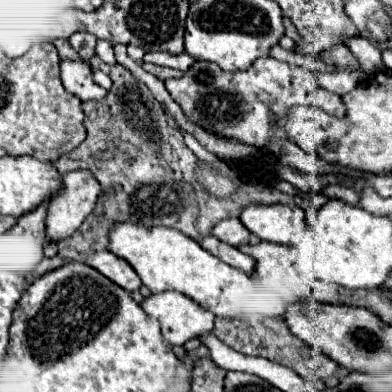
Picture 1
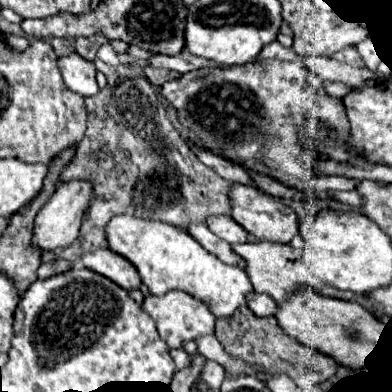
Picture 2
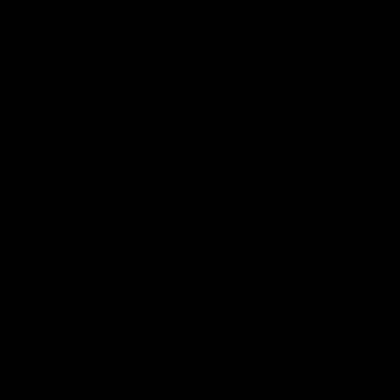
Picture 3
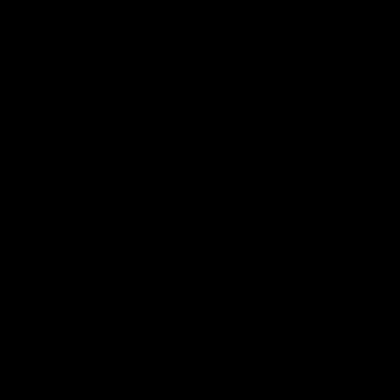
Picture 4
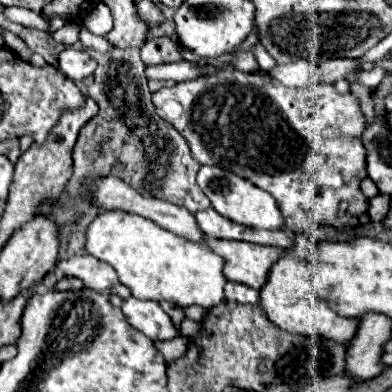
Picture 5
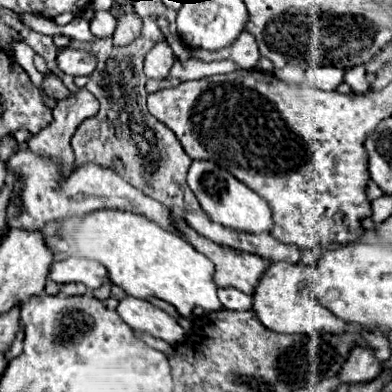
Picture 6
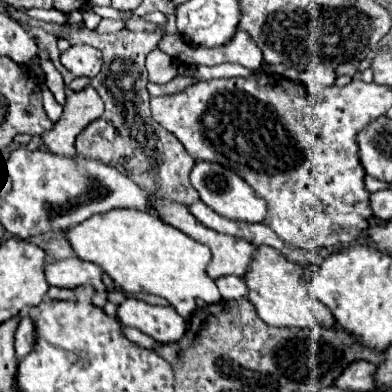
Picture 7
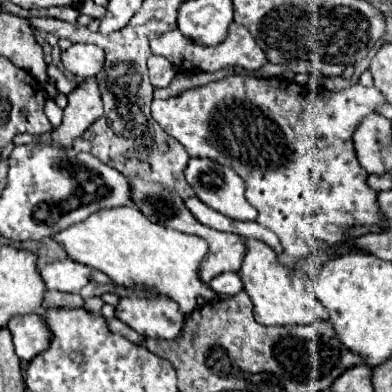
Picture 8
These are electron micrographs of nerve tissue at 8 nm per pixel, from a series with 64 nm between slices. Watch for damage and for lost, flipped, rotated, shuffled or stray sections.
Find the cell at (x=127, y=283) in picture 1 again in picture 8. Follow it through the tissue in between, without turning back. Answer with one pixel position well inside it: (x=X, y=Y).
(x=63, y=277)

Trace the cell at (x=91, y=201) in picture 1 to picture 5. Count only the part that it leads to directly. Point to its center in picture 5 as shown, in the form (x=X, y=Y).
(x=32, y=251)

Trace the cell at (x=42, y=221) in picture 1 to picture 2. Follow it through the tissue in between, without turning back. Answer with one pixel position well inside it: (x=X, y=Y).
(x=15, y=255)

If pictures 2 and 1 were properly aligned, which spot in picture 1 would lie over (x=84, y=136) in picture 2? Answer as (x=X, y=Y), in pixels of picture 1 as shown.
(x=82, y=136)

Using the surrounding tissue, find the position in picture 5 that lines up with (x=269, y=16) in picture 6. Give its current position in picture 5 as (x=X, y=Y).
(x=269, y=15)

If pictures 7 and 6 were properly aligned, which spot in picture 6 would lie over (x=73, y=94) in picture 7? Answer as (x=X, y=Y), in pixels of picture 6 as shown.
(x=70, y=92)

